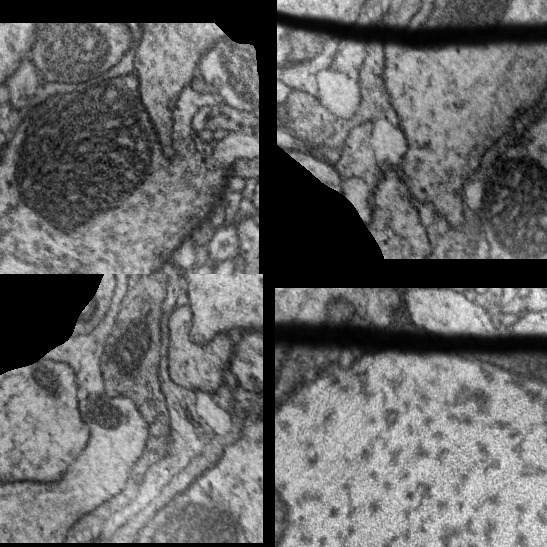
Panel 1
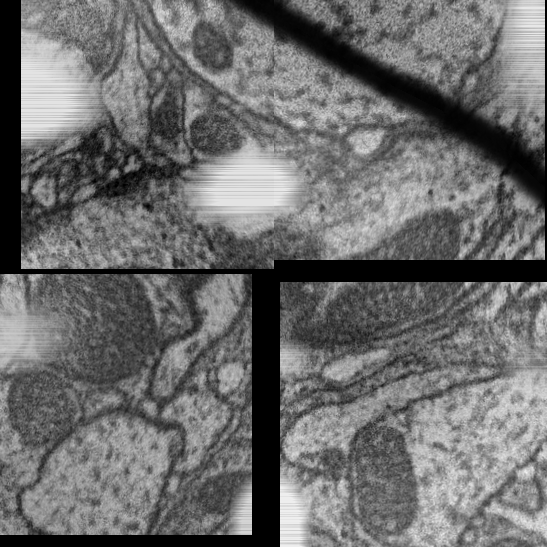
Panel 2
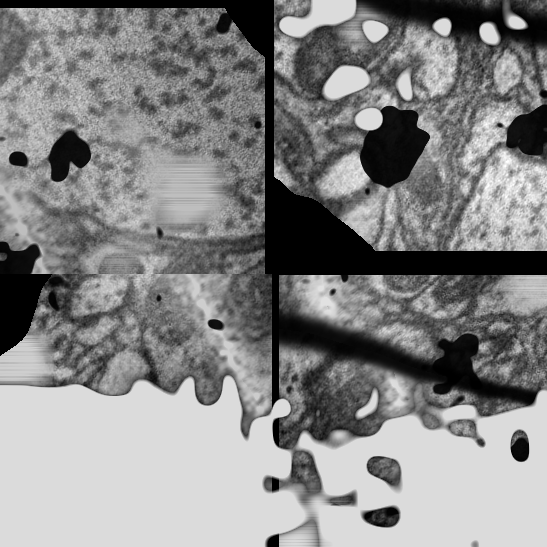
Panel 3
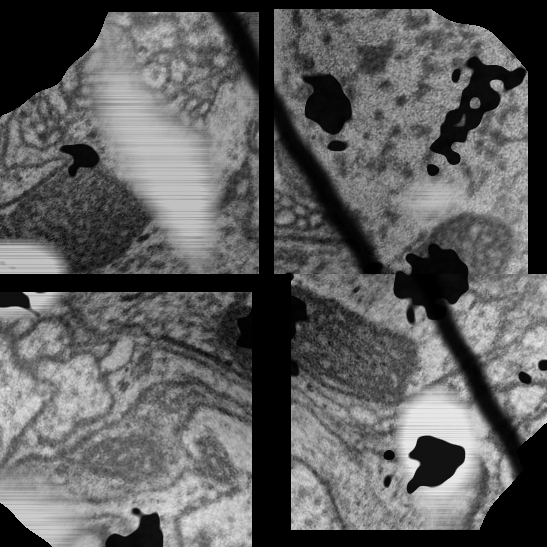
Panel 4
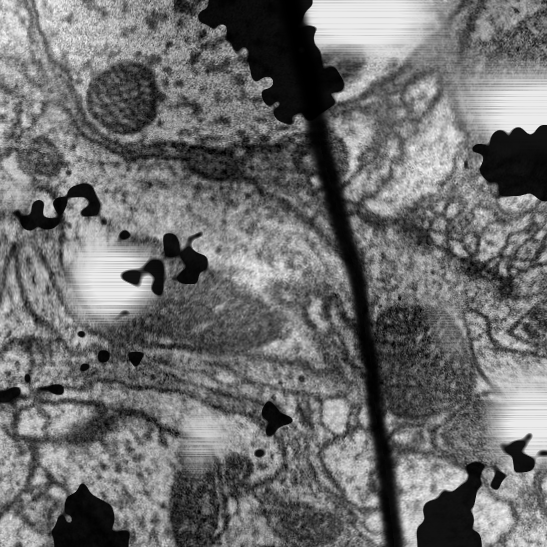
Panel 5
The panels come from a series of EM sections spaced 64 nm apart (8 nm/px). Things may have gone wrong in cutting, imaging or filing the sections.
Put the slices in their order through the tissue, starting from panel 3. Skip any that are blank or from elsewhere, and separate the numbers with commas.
3, 2, 5, 1, 4

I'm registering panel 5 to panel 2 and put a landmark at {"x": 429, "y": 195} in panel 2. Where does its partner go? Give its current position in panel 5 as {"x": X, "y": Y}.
{"x": 139, "y": 223}

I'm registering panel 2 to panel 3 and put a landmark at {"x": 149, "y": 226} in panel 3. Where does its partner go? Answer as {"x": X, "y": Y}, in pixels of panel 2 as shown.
{"x": 223, "y": 86}

